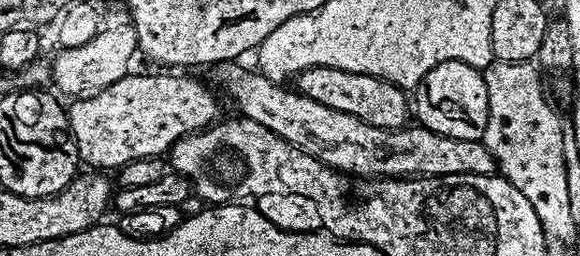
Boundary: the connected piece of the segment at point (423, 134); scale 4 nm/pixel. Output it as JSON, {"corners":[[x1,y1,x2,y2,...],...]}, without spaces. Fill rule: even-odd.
{"corners":[[236,61,221,63,215,68,216,79,224,86,224,91,236,102,236,107,245,119,258,121,258,125,266,125,278,137,282,137,291,147,313,155,325,167,335,167,341,173,352,175,368,175,364,177,419,177,421,175,495,175,498,168,496,158,487,150,481,140,466,141,434,133,419,125,405,125,395,129,375,127,358,117,350,117,350,113,342,113,338,109,330,109,330,105,318,105,310,97,301,95,295,89,272,83,265,75,255,70,247,71]]}

